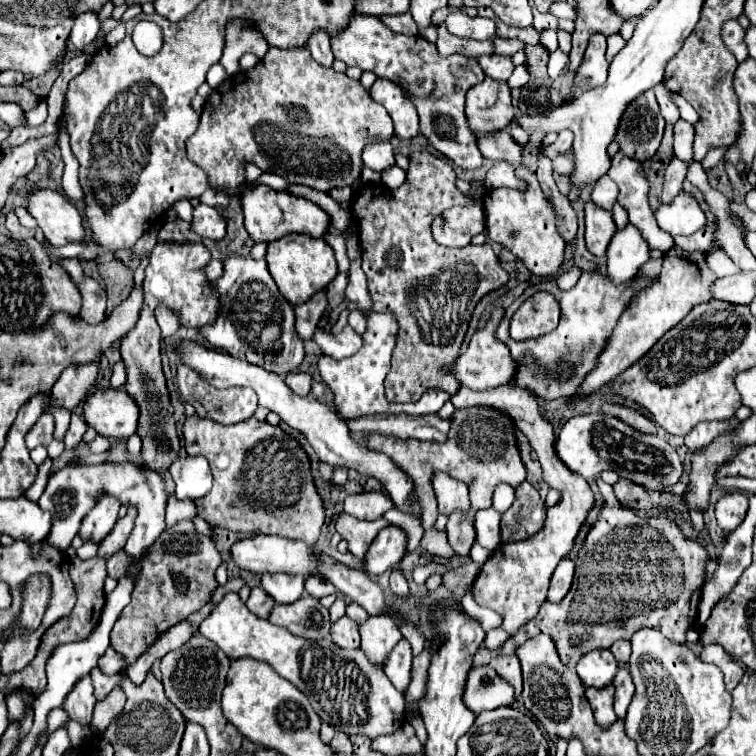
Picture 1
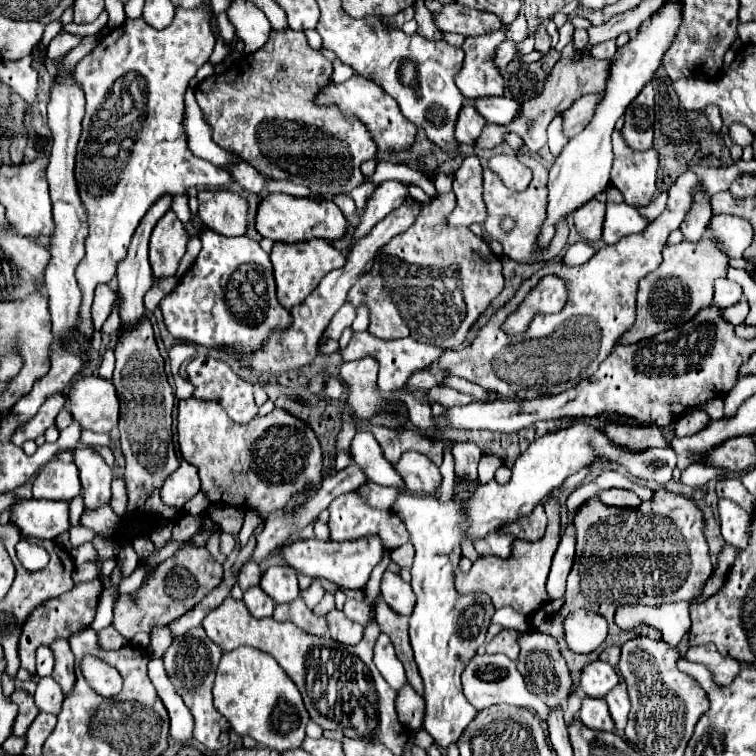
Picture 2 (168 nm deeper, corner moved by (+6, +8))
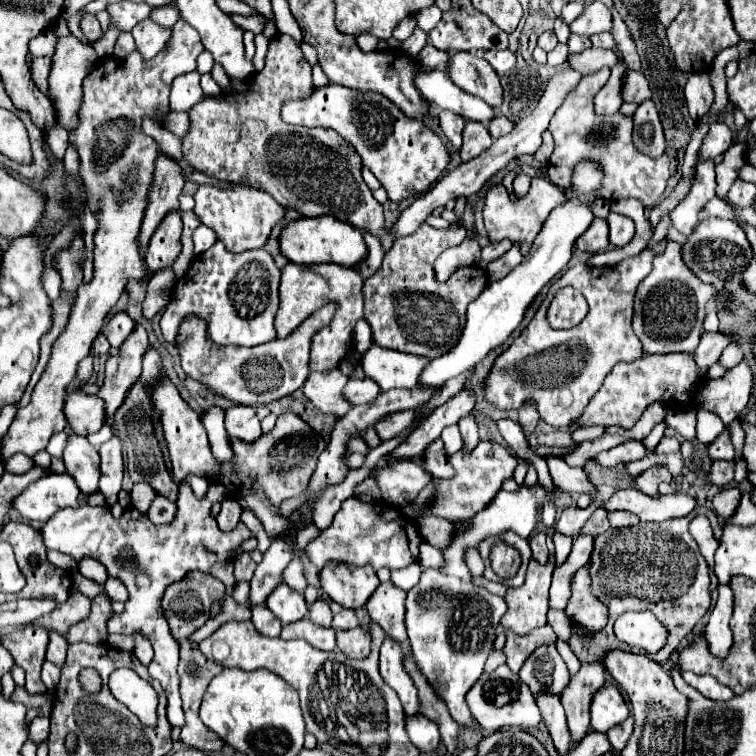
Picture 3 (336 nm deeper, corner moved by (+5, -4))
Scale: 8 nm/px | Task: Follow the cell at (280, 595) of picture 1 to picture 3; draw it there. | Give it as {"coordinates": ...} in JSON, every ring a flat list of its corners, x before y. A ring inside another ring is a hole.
{"coordinates":[[279,584,271,596,267,598,267,606,273,610,273,614,283,622,283,626,293,624,297,620,303,620,309,612,307,602,303,594,295,592,287,584]]}

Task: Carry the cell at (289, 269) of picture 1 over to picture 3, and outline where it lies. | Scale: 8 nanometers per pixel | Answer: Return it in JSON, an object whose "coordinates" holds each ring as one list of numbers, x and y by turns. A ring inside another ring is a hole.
{"coordinates":[[289,262,283,270,281,286,279,286,279,310,275,316,275,330,277,338,287,338,303,320,307,320,313,312,323,308,329,302,337,304,337,312,332,321,316,332,312,338,309,356,309,370,311,372,329,372,339,366,339,362,351,352,353,348,353,328,364,316,363,278,359,272,351,268,343,268,337,264,319,264,319,266,299,266]]}

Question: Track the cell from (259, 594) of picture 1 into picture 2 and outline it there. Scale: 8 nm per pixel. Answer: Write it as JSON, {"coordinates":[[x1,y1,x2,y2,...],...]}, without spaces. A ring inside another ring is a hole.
{"coordinates":[[254,586,254,588,248,588,244,592,244,602,248,606,248,610,256,616,256,618,266,618,266,616,272,616,274,612,274,600,270,600,270,596,266,596,266,592,262,592,260,586]]}

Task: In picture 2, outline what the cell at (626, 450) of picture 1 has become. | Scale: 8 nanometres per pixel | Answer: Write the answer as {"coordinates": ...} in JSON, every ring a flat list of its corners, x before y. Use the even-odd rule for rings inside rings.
{"coordinates":[[578,418,570,426,548,432,530,442,526,452,522,452,520,458,514,462,512,478,506,486,498,486,492,480,486,486,478,486,474,498,466,504,440,504,434,498,414,496,406,492,406,482,398,476,398,472,394,472,394,464,386,460,382,448,376,444,370,432,356,433,348,452,352,462,358,464,362,472,366,472,368,480,400,490,398,500,394,500,392,504,392,510,402,516,406,530,410,532,410,542,416,550,412,566,412,590,418,600,414,612,410,614,410,642,420,676,424,680,424,730,434,738,434,744,440,748,448,748,450,744,454,744,460,738,462,730,478,714,478,710,466,700,462,692,460,676,468,660,476,654,476,648,484,642,490,618,494,614,494,606,488,596,462,596,454,588,454,568,458,568,460,560,460,540,464,536,470,536,472,540,482,538,488,532,498,530,506,522,530,514,532,508,540,504,546,496,550,496,570,474,594,464,596,458,602,462,618,464,626,468,630,476,656,486,666,486,672,480,672,472,676,468,676,452,670,446,630,450,608,440,608,434,592,426,586,418]]}

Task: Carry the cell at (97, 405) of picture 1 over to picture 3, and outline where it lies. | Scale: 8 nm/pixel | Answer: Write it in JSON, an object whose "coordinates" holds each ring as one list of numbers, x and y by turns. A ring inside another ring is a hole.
{"coordinates":[[67,392,63,406,69,430,79,436,89,436,105,424,103,400,83,392]]}

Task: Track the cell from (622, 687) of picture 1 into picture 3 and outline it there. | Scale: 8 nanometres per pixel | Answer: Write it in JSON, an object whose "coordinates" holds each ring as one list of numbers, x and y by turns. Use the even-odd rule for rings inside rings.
{"coordinates":[[629,716,629,720,625,720,623,724,619,724,617,728,611,728,611,730,607,732,607,738,609,738,609,742,611,742,611,748,613,748,615,752,621,752,621,750,627,746,627,740,629,740,631,732,633,732,633,718]]}

